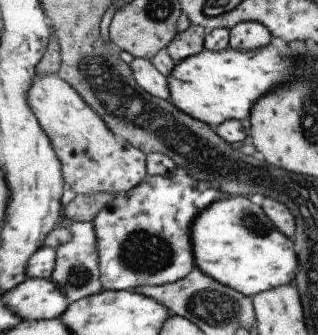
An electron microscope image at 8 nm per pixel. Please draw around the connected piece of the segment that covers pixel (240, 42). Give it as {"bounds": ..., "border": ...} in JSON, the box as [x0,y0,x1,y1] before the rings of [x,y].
{"bounds":[230,22,274,50],"border":[[[241,22],[231,28],[230,48],[234,50],[262,50],[274,41],[272,31],[261,22]]]}

